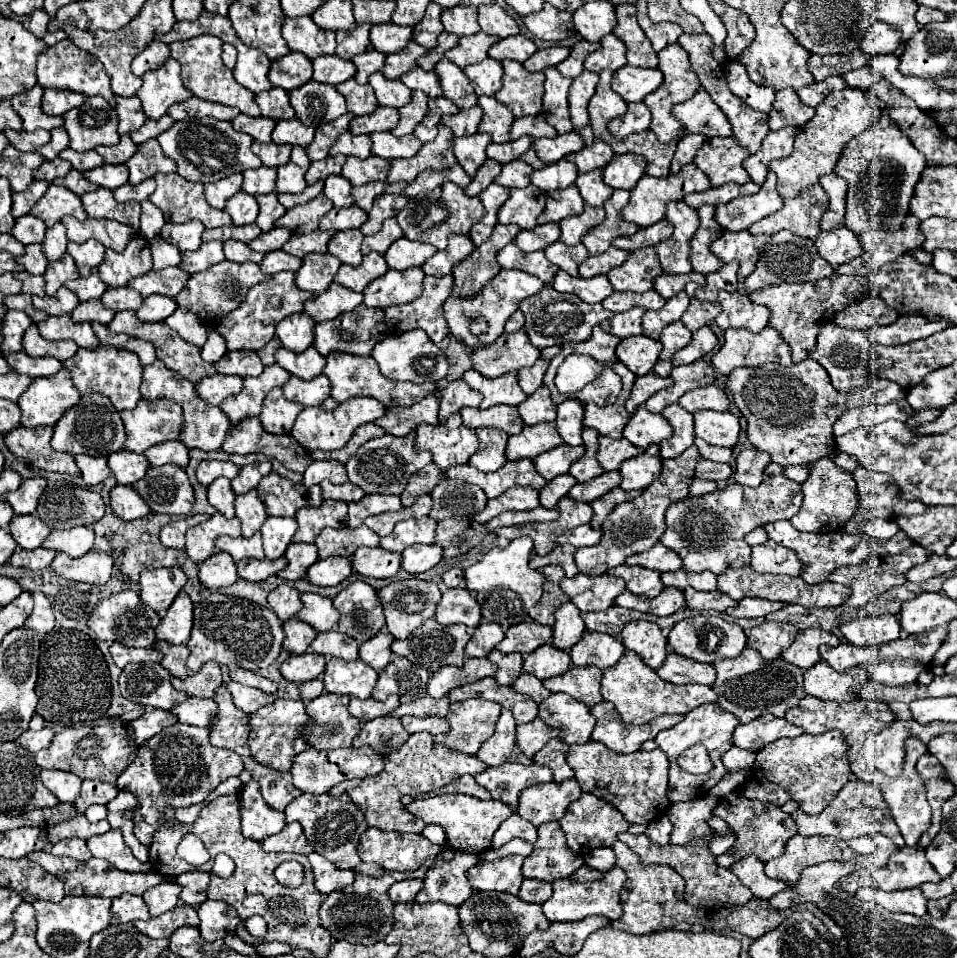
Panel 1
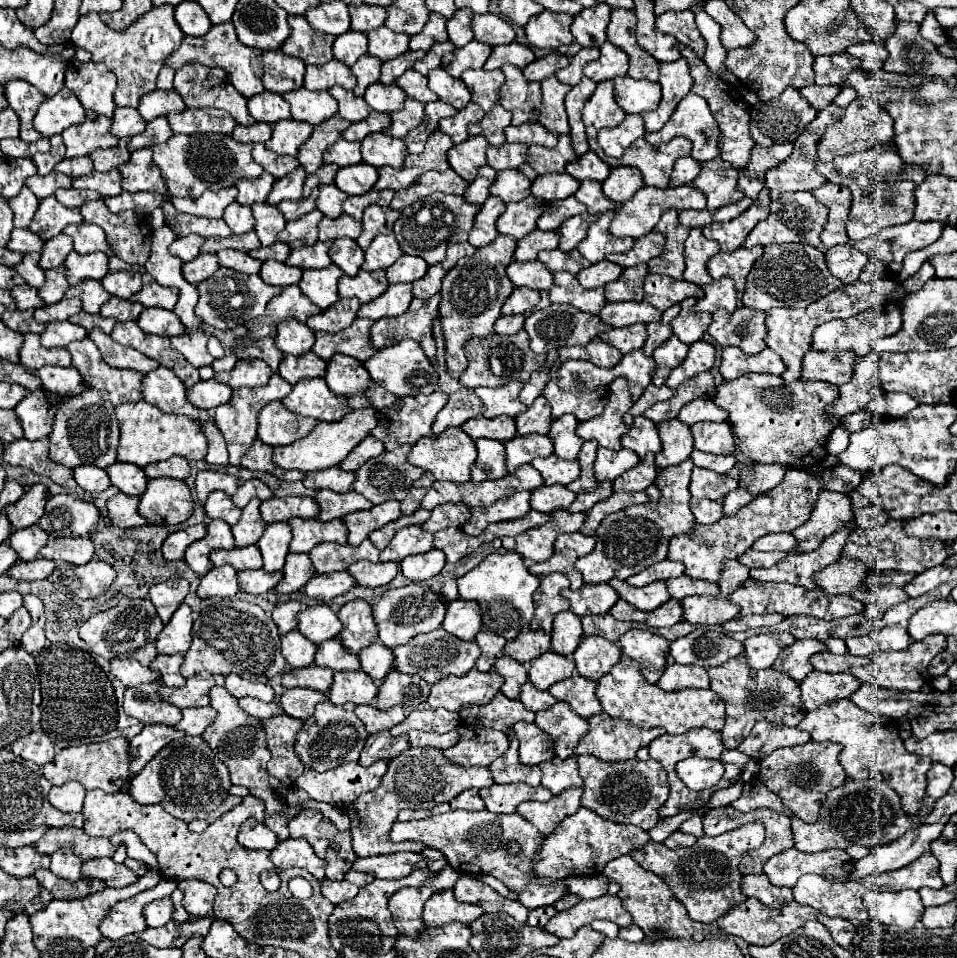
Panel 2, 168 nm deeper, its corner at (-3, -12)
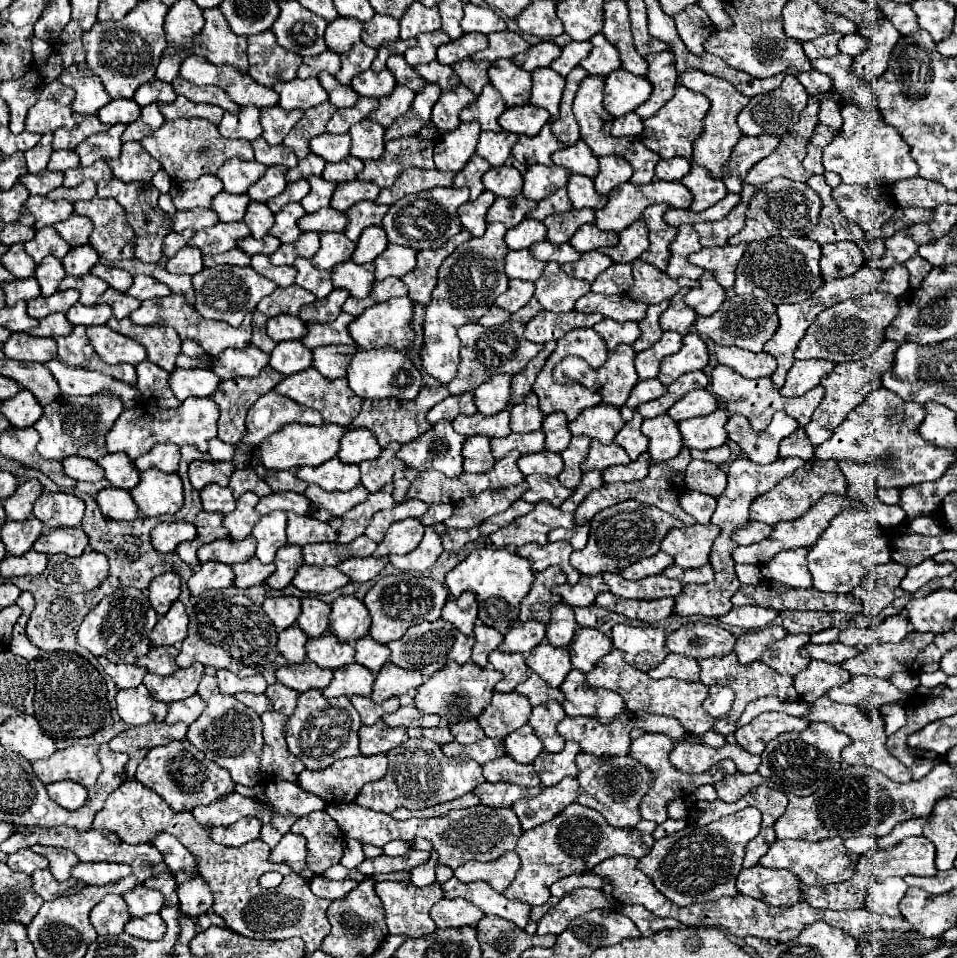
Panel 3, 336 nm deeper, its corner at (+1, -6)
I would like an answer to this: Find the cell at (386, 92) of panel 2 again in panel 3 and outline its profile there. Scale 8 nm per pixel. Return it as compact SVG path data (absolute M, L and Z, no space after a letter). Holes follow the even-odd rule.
M369 69L369 71L361 71L361 75L357 75L357 79L353 79L351 87L363 97L379 99L379 97L385 97L393 91L395 79L389 69L383 69L379 73Z

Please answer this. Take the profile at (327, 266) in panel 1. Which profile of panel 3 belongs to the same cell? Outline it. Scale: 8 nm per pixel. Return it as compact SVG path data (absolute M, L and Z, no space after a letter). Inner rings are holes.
M297 259L297 263L293 263L293 267L297 269L295 283L299 287L311 291L317 299L323 299L323 297L327 297L333 291L333 283L331 283L329 271L317 269L309 259Z

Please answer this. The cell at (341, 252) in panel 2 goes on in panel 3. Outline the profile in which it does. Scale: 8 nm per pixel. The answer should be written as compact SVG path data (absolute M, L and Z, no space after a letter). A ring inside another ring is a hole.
M321 233L321 247L311 261L319 269L331 269L337 263L345 263L351 259L355 251L355 243L345 237L345 233Z

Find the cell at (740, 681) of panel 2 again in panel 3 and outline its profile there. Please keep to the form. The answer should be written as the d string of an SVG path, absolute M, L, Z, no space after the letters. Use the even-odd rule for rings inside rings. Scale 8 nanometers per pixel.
M729 653L729 655L725 655L723 659L717 659L717 657L715 657L715 659L699 659L699 667L701 667L701 673L699 673L699 675L701 675L701 681L703 681L705 685L727 685L727 687L731 687L733 693L735 693L733 707L731 707L725 715L721 715L721 717L715 719L713 729L719 731L721 735L735 733L735 723L737 723L739 715L743 713L745 705L747 705L749 701L753 701L753 699L759 699L759 697L765 697L765 695L775 695L775 697L779 697L783 703L791 703L791 701L797 701L797 699L799 699L799 695L797 695L797 691L795 691L795 687L793 687L793 677L781 675L781 673L773 671L771 667L767 667L767 665L761 663L761 661L749 663L749 665L741 665L741 663L737 661L737 655L735 655L735 653Z

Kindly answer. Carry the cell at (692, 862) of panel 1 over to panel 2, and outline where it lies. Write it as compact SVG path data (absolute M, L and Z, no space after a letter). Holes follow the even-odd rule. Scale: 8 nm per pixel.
M757 821L757 823L743 825L735 831L721 833L717 837L705 835L697 839L693 847L685 847L685 849L667 849L663 843L649 841L641 849L633 849L631 857L643 869L661 875L671 885L675 897L685 905L693 921L713 923L725 913L729 913L729 909L745 901L745 895L741 893L743 875L739 873L737 865L739 865L741 855L749 849L755 849L757 845L763 845L763 839L765 839L765 829Z

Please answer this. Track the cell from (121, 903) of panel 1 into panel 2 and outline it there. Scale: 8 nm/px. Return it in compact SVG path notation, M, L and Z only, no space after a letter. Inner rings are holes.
M161 879L159 885L155 889L149 889L145 893L139 893L131 899L119 901L117 905L113 905L107 913L107 917L101 923L101 933L107 939L121 939L129 933L141 933L147 929L145 925L145 917L143 917L143 907L147 903L151 903L153 899L171 895L177 889L175 881L167 881Z

